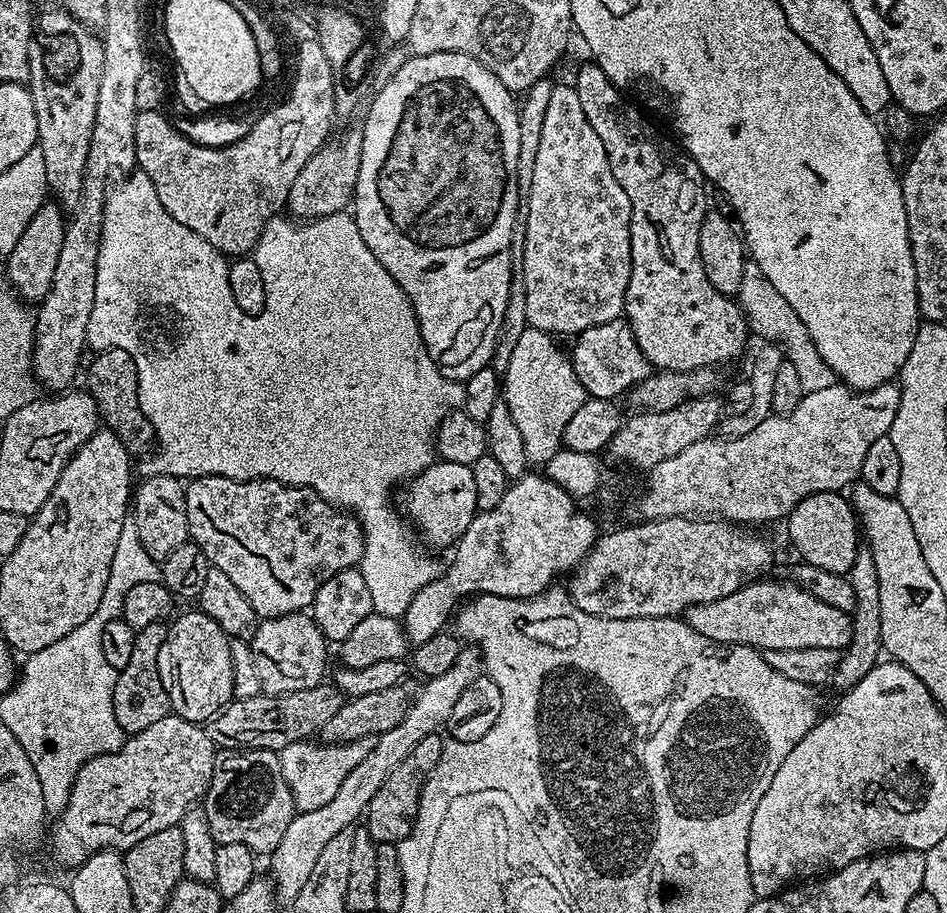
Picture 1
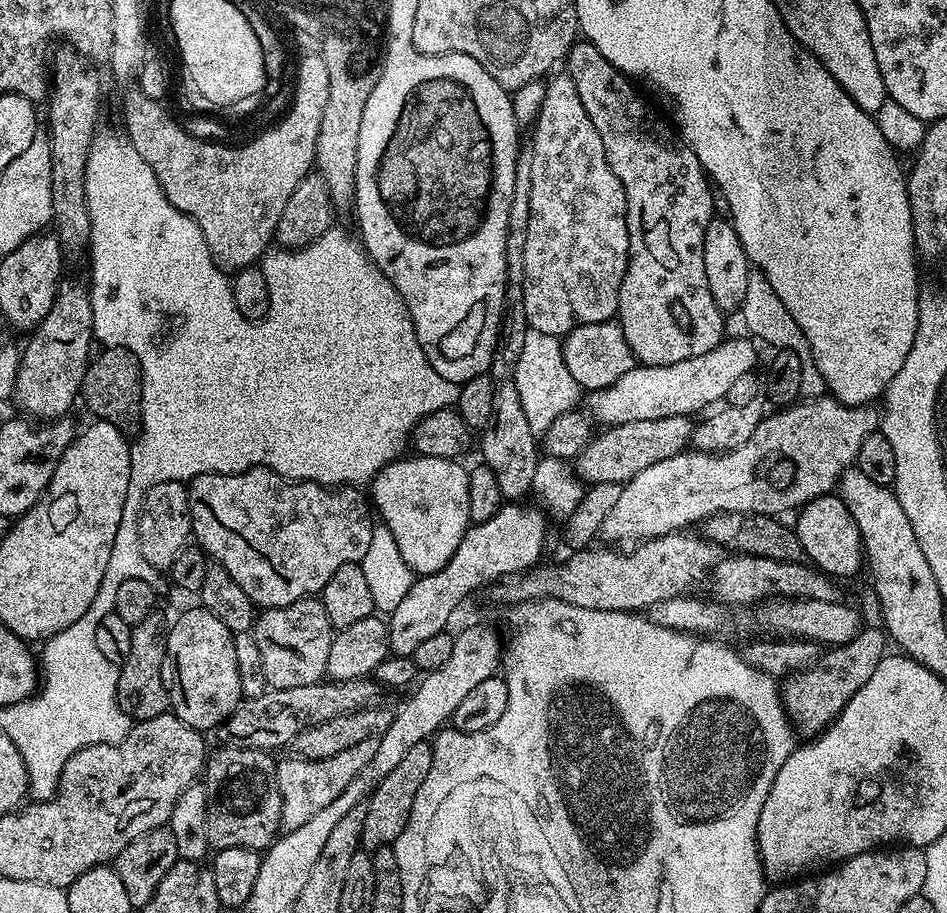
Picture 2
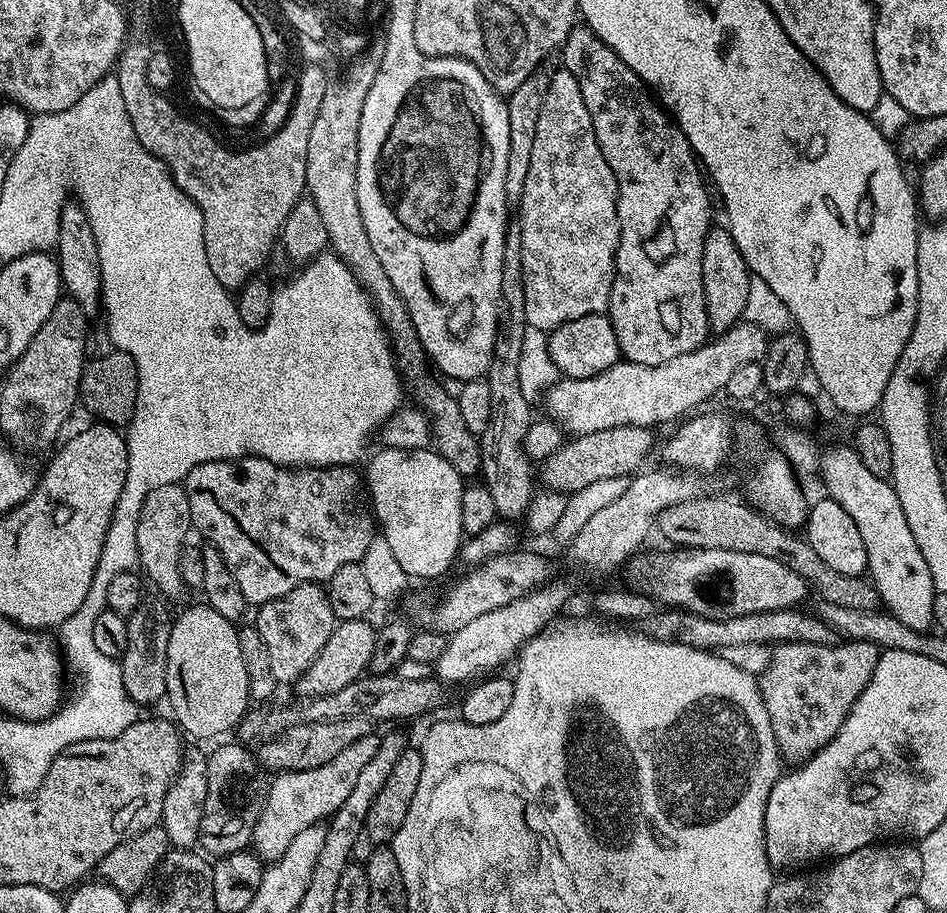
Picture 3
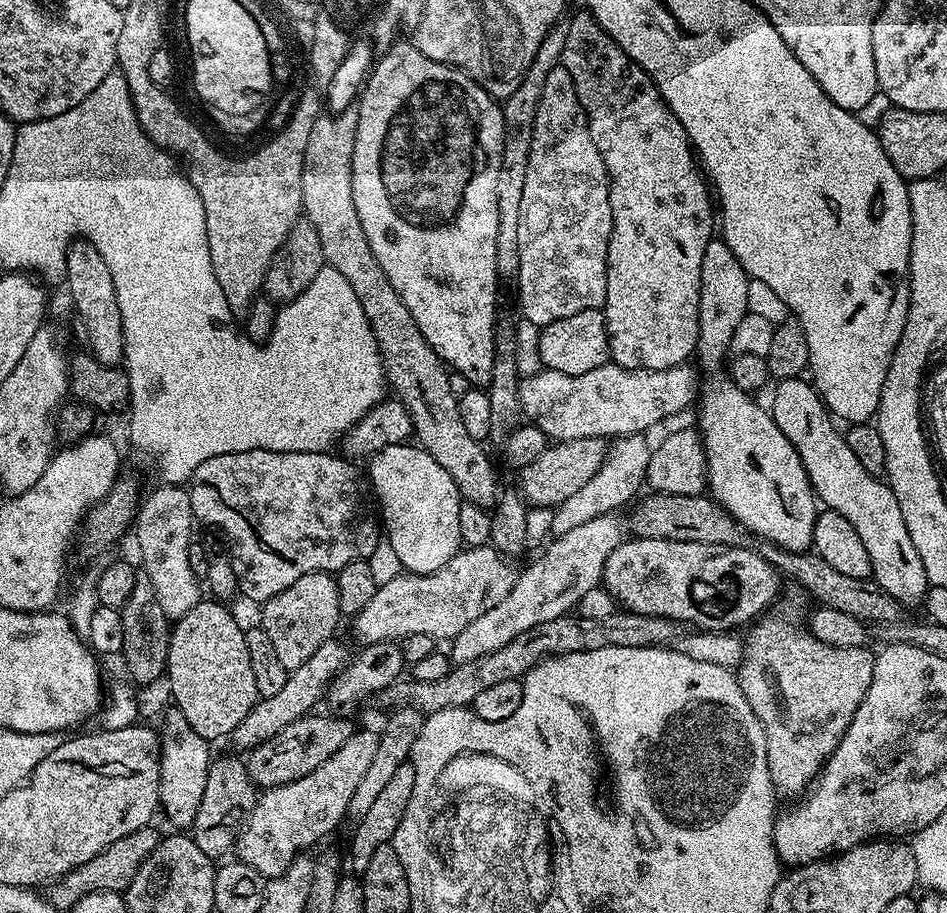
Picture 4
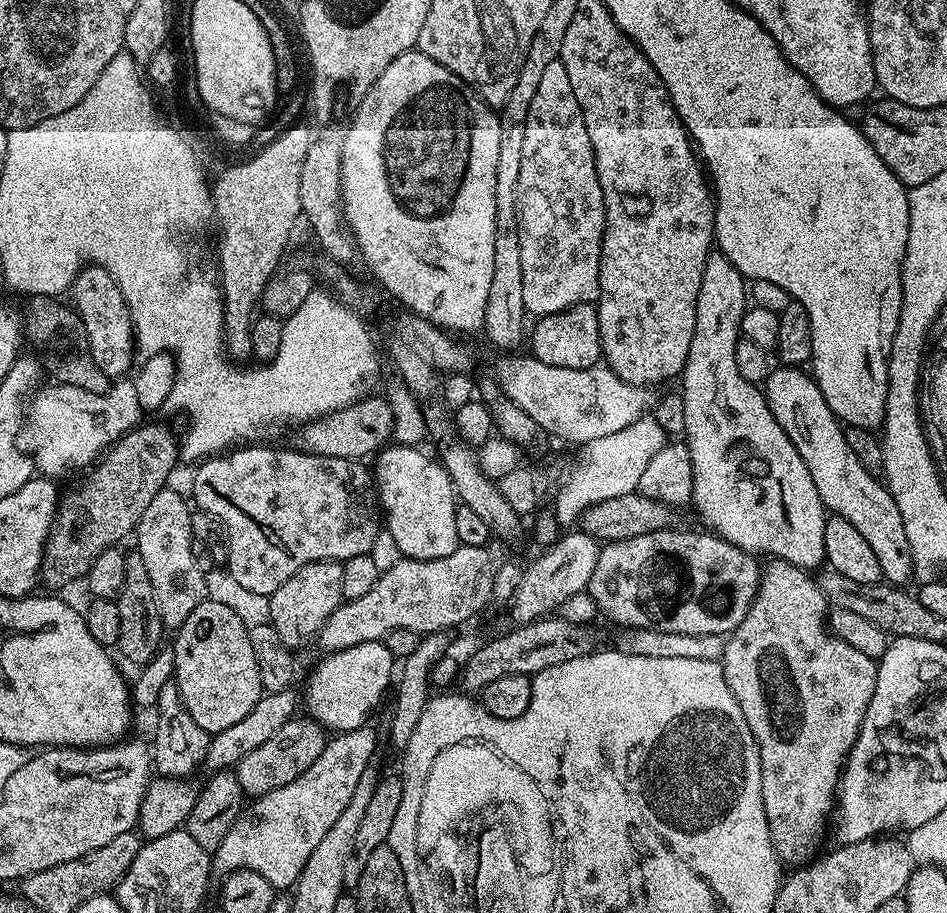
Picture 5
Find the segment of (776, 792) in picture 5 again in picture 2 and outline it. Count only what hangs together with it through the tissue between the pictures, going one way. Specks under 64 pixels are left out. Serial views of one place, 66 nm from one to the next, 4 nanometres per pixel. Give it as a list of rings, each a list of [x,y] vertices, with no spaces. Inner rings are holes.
[[[861,627],[860,632],[852,641],[840,647],[829,647],[823,653],[822,665],[806,668],[802,672],[793,672],[783,681],[782,699],[784,710],[795,731],[804,738],[815,738],[828,725],[834,723],[840,716],[840,711],[866,686],[870,674],[878,667],[878,662],[886,654],[886,633],[883,627]],[[785,683],[785,684],[784,684]]]

